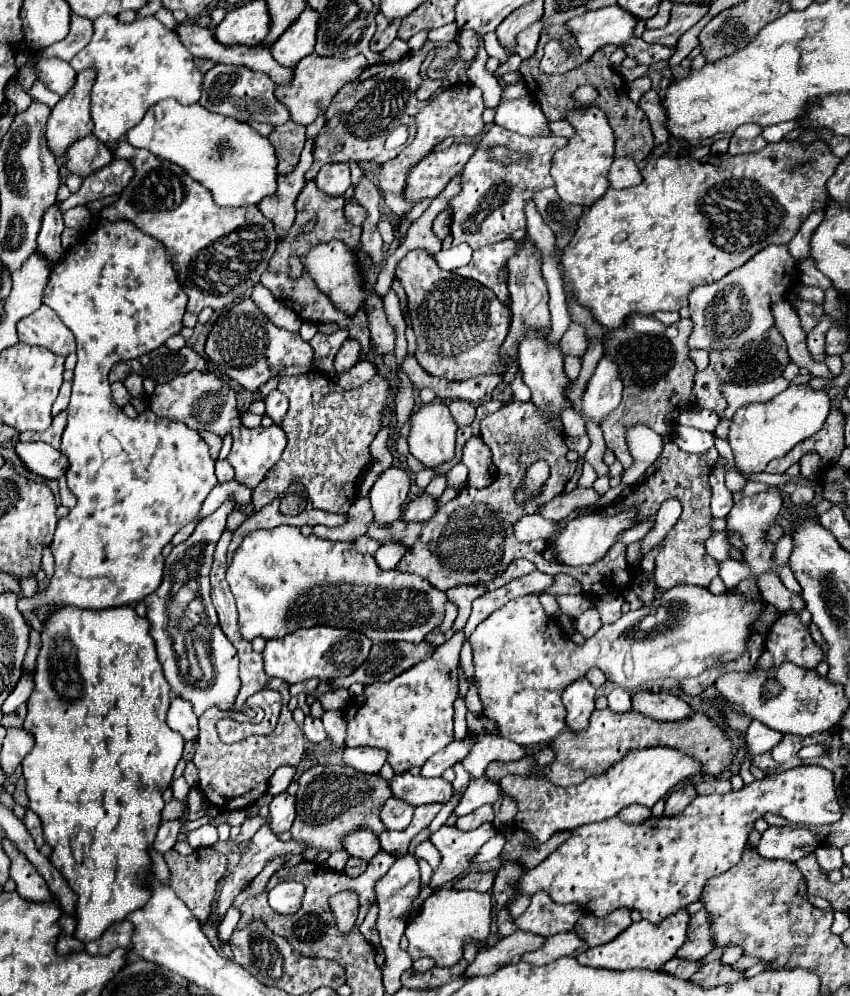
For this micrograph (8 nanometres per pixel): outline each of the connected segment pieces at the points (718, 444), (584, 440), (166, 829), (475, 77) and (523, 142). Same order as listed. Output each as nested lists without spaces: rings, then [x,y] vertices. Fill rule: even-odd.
[[[715,435],[715,448],[717,449],[719,455],[723,457],[729,464],[734,467],[734,470],[740,474],[740,471],[735,465],[734,456],[732,449],[727,440],[721,439]]]
[[[584,435],[582,437],[563,437],[563,441],[565,441],[565,445],[567,445],[567,449],[569,451],[577,451],[579,453],[579,457],[583,457],[585,455],[585,451],[590,447],[590,439],[588,435]]]
[[[175,819],[175,821],[163,821],[155,839],[155,851],[165,853],[169,849],[173,849],[173,845],[177,843],[177,837],[181,833],[181,829],[187,825],[187,819]]]
[[[476,33],[476,35],[481,45],[477,51],[477,59],[473,61],[475,65],[469,67],[469,79],[471,79],[473,85],[477,85],[483,91],[485,107],[495,107],[499,103],[499,97],[501,97],[501,85],[499,85],[499,81],[489,71],[485,71],[487,52],[484,48],[483,35],[479,33]]]
[[[491,125],[477,145],[475,155],[467,161],[467,167],[461,175],[461,193],[449,201],[453,207],[451,231],[453,231],[453,245],[469,243],[473,249],[481,249],[489,243],[497,243],[507,239],[511,233],[523,229],[527,225],[527,215],[523,211],[527,199],[533,199],[535,191],[545,187],[553,187],[553,179],[549,175],[551,159],[555,151],[567,145],[565,137],[545,137],[545,139],[527,139],[507,131],[499,125]],[[495,145],[503,145],[511,151],[519,151],[529,155],[529,159],[519,159],[515,163],[499,163],[491,159],[489,151]]]

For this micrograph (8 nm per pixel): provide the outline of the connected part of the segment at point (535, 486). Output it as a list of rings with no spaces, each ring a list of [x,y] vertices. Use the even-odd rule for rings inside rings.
[[[535,461],[529,469],[527,469],[527,491],[521,493],[517,499],[525,501],[529,495],[535,495],[539,491],[539,487],[547,481],[549,477],[549,467],[545,461]]]

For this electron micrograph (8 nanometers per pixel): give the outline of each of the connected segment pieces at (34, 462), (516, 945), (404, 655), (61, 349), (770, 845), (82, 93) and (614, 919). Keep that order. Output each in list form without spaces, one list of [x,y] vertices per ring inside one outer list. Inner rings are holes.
[[[19,441],[15,445],[15,451],[23,459],[25,467],[33,471],[35,475],[41,475],[47,479],[59,479],[67,471],[67,457],[59,449],[47,443],[21,443]]]
[[[515,931],[513,935],[509,935],[507,939],[499,939],[499,943],[495,947],[489,947],[485,953],[477,955],[477,959],[467,967],[467,977],[475,977],[475,975],[491,975],[493,971],[511,965],[511,963],[519,963],[523,953],[529,951],[537,951],[539,947],[543,947],[545,937],[541,935],[531,935],[529,931]]]
[[[429,641],[423,643],[375,643],[367,661],[355,669],[355,675],[339,677],[331,681],[331,687],[349,687],[351,683],[373,683],[373,681],[389,681],[403,671],[411,669],[415,663],[429,659],[435,653],[435,645]]]
[[[41,305],[35,313],[23,317],[17,323],[17,335],[19,343],[39,345],[63,357],[75,351],[75,337],[47,305]]]
[[[769,827],[759,841],[759,855],[765,859],[797,861],[817,849],[815,835],[799,827]]]
[[[85,71],[77,75],[75,87],[69,95],[61,97],[61,101],[53,107],[47,121],[47,147],[53,155],[63,157],[65,151],[79,139],[87,137],[93,129],[91,111],[89,111],[89,95],[95,73]]]
[[[619,907],[619,911],[611,911],[611,915],[605,915],[603,919],[595,919],[595,915],[583,913],[579,917],[579,923],[575,925],[575,933],[589,947],[597,947],[597,945],[603,945],[603,943],[615,939],[615,935],[619,935],[623,929],[627,929],[631,925],[629,915],[631,915],[631,911],[627,911],[627,907]]]

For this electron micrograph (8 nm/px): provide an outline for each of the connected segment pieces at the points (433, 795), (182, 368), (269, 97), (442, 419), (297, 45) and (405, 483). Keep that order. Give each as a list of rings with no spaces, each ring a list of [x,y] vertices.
[[[409,771],[403,775],[395,775],[391,779],[391,791],[397,799],[407,801],[409,805],[425,805],[425,803],[447,803],[451,799],[451,783],[441,777],[423,779],[421,775],[411,775]]]
[[[159,347],[155,351],[151,351],[149,355],[141,355],[139,359],[133,361],[121,361],[115,363],[111,373],[109,373],[109,381],[125,381],[127,375],[137,373],[143,379],[153,379],[155,383],[167,383],[171,379],[175,379],[177,375],[185,375],[189,371],[207,371],[209,369],[209,361],[203,359],[201,355],[197,355],[191,347],[183,347],[179,351],[169,351],[167,347]]]
[[[215,65],[205,73],[199,105],[211,113],[221,113],[225,117],[233,117],[247,123],[259,121],[259,123],[283,125],[291,119],[287,107],[283,107],[283,103],[275,99],[275,87],[265,73],[255,73],[247,67],[235,67],[235,65]]]
[[[445,403],[421,405],[411,419],[409,451],[425,465],[439,467],[455,459],[457,425]]]
[[[307,7],[301,11],[299,19],[291,23],[289,31],[285,31],[271,47],[273,57],[289,67],[291,63],[297,65],[299,59],[309,55],[317,41],[317,27],[319,27],[319,11]]]
[[[389,467],[377,477],[377,481],[369,491],[369,499],[375,519],[381,525],[399,519],[401,507],[409,495],[409,487],[411,487],[411,477],[405,469],[399,467]]]

